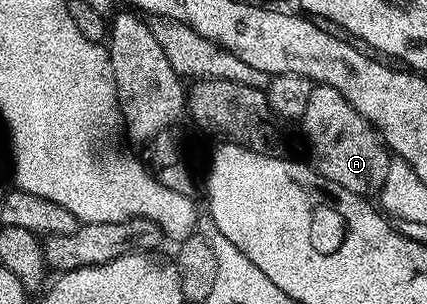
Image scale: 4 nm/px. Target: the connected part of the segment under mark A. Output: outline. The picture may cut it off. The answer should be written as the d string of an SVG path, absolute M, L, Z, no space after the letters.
M315 84L312 95L308 98L308 107L304 107L304 115L300 118L302 133L306 136L306 145L310 148L309 164L324 179L332 183L340 183L348 191L369 198L378 195L384 187L392 154L386 148L378 130L336 91L336 87Z

